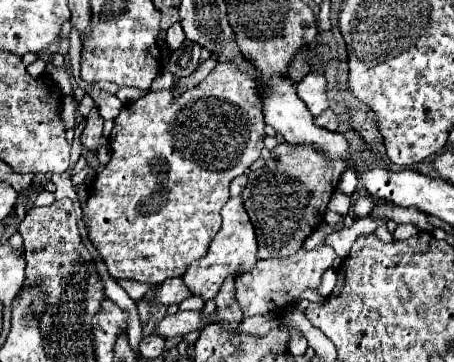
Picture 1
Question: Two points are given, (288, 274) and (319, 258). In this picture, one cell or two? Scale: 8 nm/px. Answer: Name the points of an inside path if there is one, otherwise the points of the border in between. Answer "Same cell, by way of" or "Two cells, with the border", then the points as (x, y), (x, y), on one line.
Same cell, by way of (303, 263)

